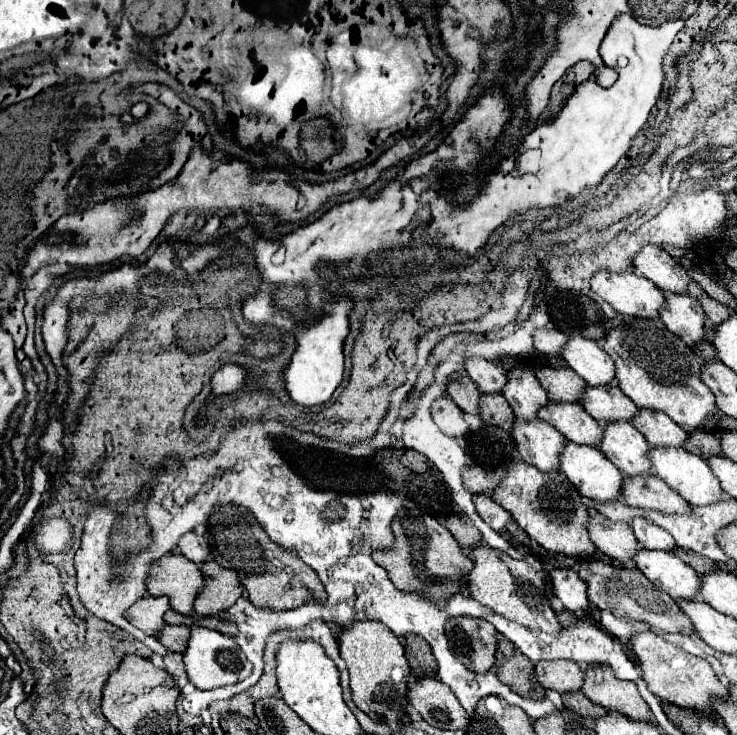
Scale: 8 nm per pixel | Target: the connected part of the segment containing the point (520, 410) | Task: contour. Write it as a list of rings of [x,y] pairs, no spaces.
[[[527,367],[513,369],[507,373],[509,381],[503,389],[503,397],[513,407],[515,415],[523,421],[535,421],[537,409],[549,401],[547,393],[541,389],[541,383],[537,381],[535,373]]]

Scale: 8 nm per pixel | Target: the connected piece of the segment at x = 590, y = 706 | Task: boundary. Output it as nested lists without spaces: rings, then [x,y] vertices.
[[[569,693],[569,695],[563,695],[563,701],[565,701],[565,707],[569,707],[573,713],[581,715],[581,717],[589,717],[589,719],[597,719],[597,717],[603,717],[607,711],[595,703],[591,703],[583,693]]]

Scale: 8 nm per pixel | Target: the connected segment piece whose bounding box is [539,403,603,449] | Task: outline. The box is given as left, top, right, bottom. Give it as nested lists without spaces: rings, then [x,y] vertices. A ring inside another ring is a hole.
[[[549,403],[545,409],[539,411],[539,417],[551,423],[557,431],[561,431],[569,441],[577,445],[595,447],[601,445],[601,425],[593,421],[581,409],[579,403]]]

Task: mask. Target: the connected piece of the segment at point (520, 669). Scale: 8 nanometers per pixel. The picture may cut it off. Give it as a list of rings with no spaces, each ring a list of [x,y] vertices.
[[[503,635],[497,637],[499,649],[497,649],[497,677],[501,683],[509,685],[517,695],[533,699],[535,697],[535,665],[519,653]]]

